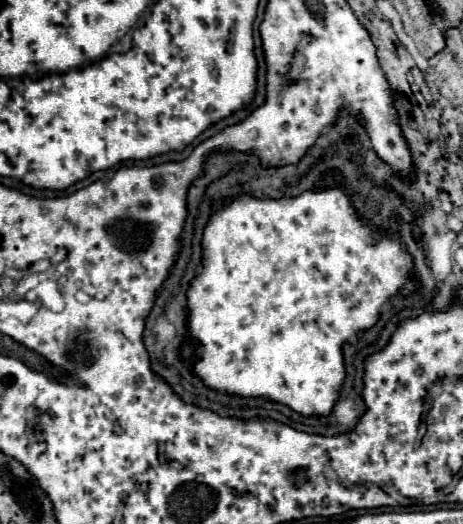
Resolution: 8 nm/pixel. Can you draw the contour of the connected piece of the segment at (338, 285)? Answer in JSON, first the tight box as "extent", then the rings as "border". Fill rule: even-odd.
{"extent":[182,173,414,415],"border":[[[334,173],[334,185],[320,193],[304,193],[298,199],[256,199],[250,195],[244,195],[240,199],[234,199],[228,203],[222,211],[218,211],[210,225],[204,231],[202,247],[204,247],[204,263],[200,277],[192,283],[188,291],[188,309],[190,309],[190,337],[198,339],[200,345],[184,345],[182,355],[190,357],[194,353],[198,357],[198,363],[194,365],[194,373],[212,389],[236,393],[242,397],[268,397],[272,401],[284,403],[296,413],[302,415],[328,415],[338,399],[338,389],[344,381],[344,361],[342,361],[342,349],[340,345],[344,341],[354,341],[358,331],[372,327],[378,321],[380,307],[384,301],[394,293],[410,293],[414,291],[414,283],[408,279],[408,271],[412,269],[412,259],[406,251],[406,247],[392,237],[380,237],[376,235],[370,225],[354,215],[354,209],[350,205],[350,199],[344,195],[340,187],[340,173]]]}

